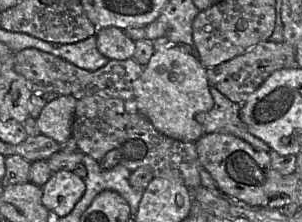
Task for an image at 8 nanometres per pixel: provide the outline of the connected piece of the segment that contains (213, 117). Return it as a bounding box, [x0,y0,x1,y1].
[196,86,271,153]

